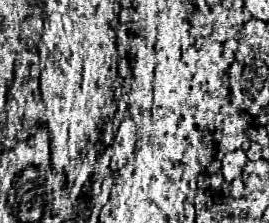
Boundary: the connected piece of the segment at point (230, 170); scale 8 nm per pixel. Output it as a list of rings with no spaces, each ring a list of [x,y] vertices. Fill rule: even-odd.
[[[241,148],[229,152],[229,154],[223,158],[223,178],[225,178],[227,182],[231,182],[233,178],[237,178],[237,176],[241,174],[241,170],[243,170],[245,164],[247,164],[247,158],[245,158],[245,154],[243,154]]]

